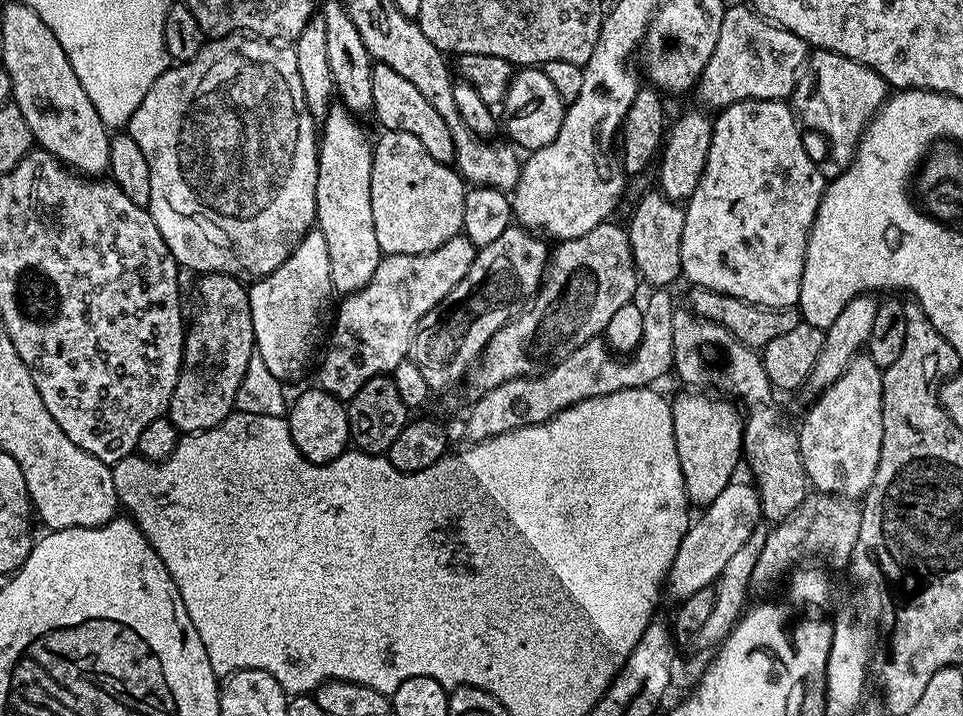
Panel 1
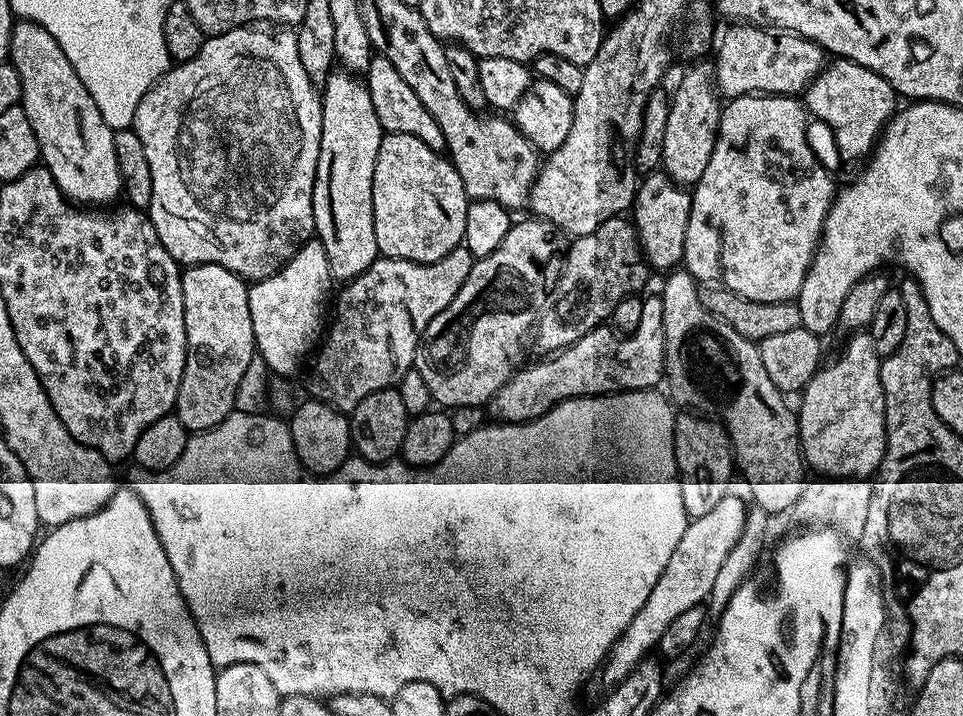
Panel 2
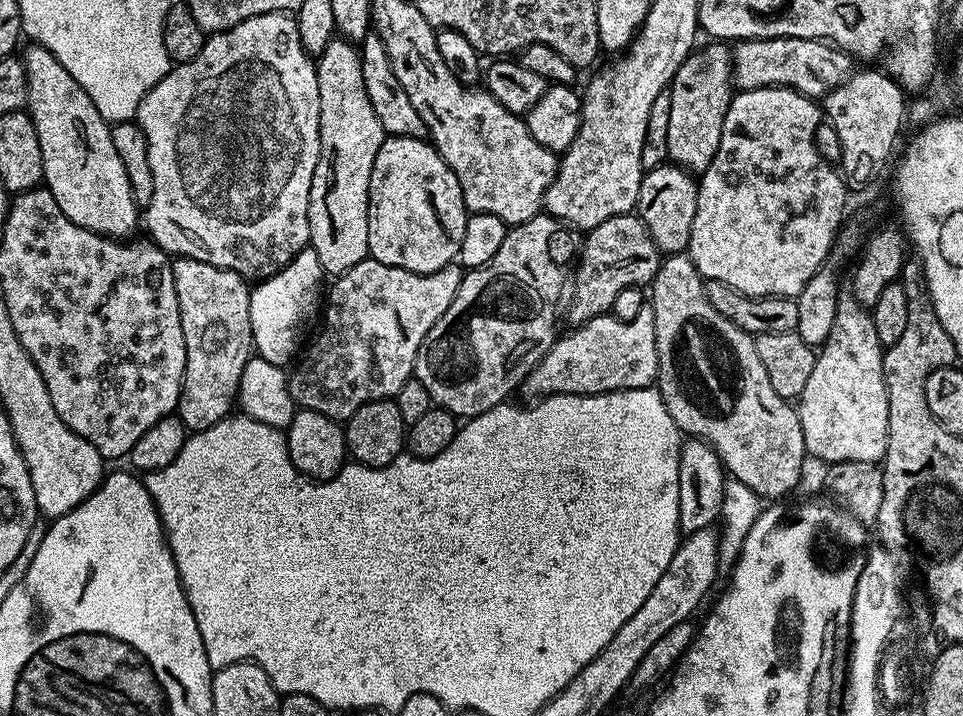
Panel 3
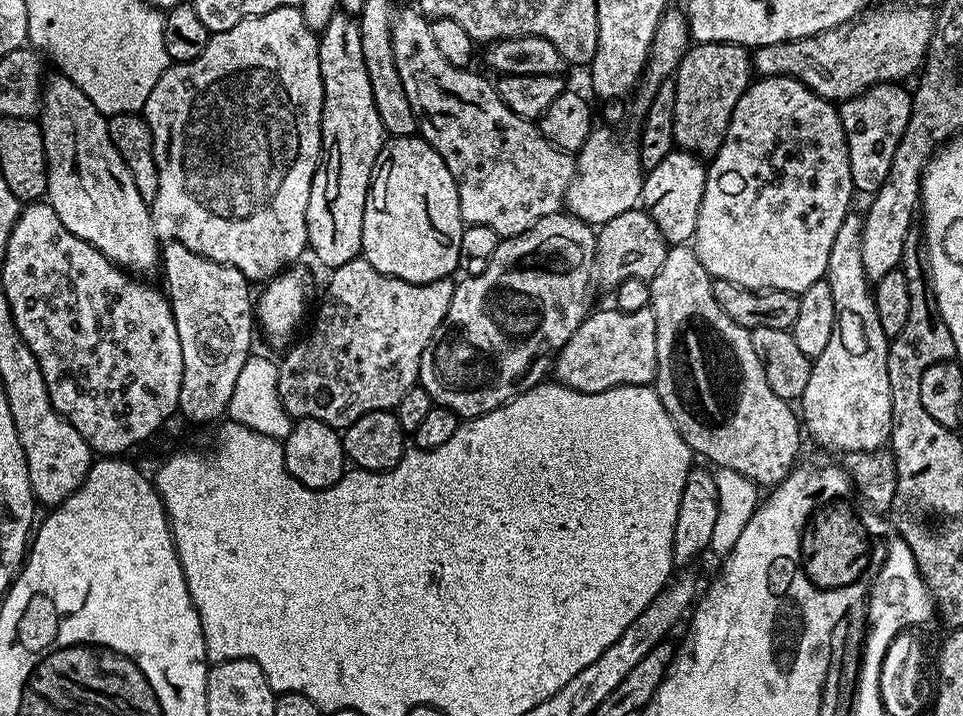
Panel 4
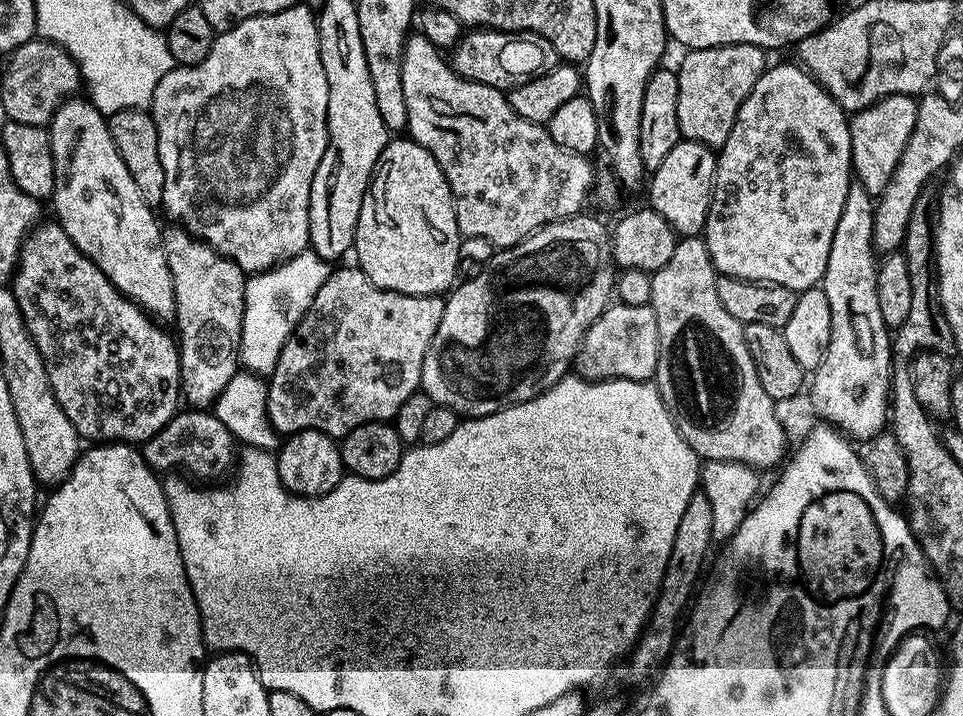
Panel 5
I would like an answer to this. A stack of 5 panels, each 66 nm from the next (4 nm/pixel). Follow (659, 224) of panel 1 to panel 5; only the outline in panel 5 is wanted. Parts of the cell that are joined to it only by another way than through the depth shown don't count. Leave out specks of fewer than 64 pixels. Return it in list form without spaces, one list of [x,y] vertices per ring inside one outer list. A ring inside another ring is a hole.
[[[682,138],[647,181],[647,203],[666,220],[677,237],[696,238],[704,231],[708,207],[712,204],[712,176],[716,173],[716,157],[713,149]]]

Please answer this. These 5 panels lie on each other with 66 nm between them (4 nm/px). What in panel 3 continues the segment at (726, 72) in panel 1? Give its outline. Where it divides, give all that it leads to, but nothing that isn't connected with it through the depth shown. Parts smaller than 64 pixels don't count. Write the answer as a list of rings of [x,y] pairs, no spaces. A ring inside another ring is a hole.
[[[775,36],[761,40],[741,40],[731,49],[732,79],[735,87],[740,90],[754,90],[755,88],[793,88],[803,96],[823,98],[834,91],[854,71],[853,57],[840,51],[835,44],[823,40],[807,40],[806,38],[790,38],[789,36]]]

